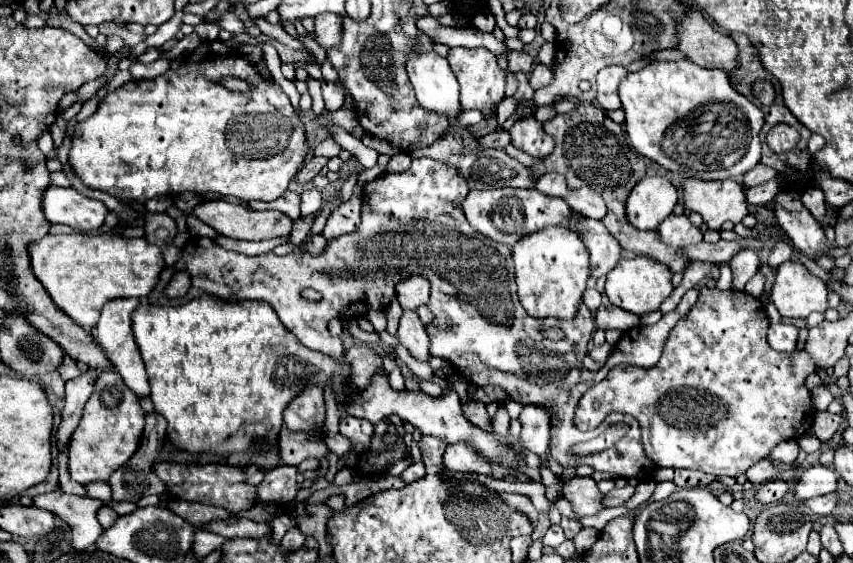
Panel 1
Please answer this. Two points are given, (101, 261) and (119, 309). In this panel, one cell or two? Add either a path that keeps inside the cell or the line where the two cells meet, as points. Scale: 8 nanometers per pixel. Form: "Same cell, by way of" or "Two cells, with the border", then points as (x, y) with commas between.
Two cells, with the border (94, 331), (100, 319), (100, 310), (103, 310), (103, 307), (109, 301), (114, 301), (115, 299), (139, 299)

